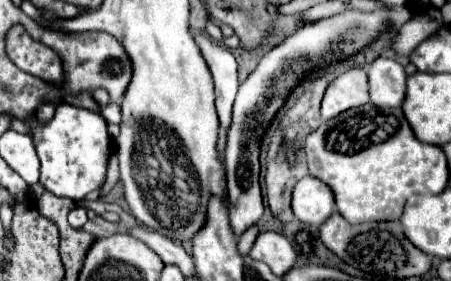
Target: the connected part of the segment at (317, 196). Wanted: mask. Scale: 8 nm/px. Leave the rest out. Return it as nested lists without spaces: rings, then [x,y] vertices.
[[[306,175],[292,193],[292,213],[306,225],[322,225],[334,211],[334,195],[322,181]]]

